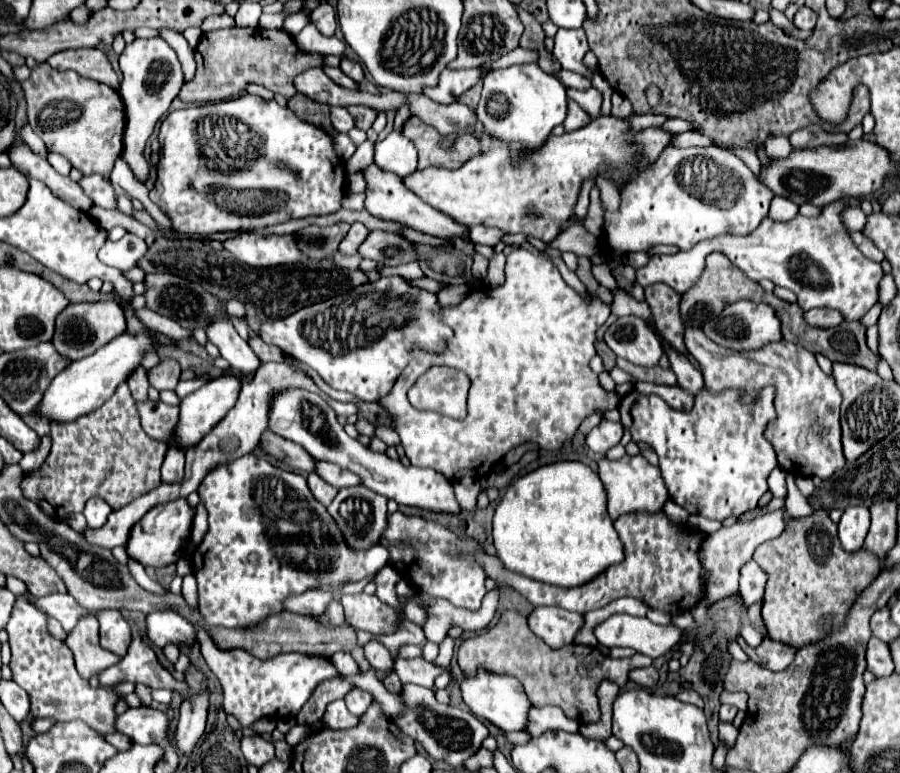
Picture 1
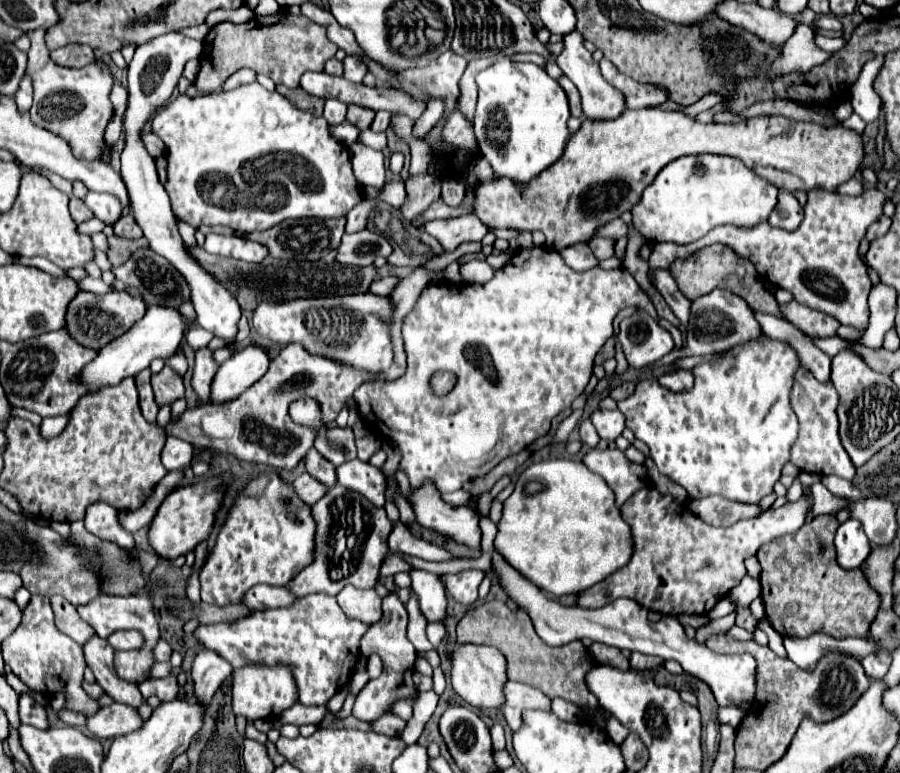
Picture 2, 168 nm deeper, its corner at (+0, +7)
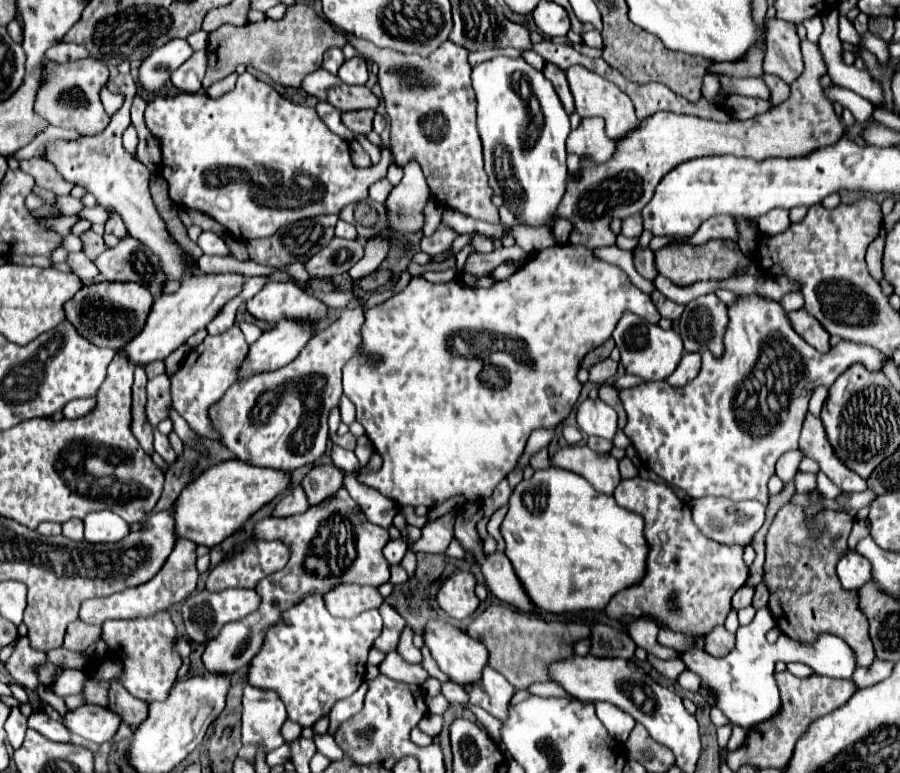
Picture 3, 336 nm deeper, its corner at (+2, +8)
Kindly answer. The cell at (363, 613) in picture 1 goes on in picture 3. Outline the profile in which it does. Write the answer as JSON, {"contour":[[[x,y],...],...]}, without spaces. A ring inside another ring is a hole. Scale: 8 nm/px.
{"contour":[[[341,584],[335,586],[325,596],[327,610],[337,618],[355,618],[365,610],[379,608],[383,604],[383,596],[373,586],[359,584]]]}

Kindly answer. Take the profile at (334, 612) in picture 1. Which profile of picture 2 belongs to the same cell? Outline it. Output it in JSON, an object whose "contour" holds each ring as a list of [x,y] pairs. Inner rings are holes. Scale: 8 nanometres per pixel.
{"contour":[[[313,593],[297,599],[291,607],[283,609],[265,609],[255,611],[249,617],[243,617],[235,623],[217,623],[217,625],[199,625],[193,635],[197,637],[203,649],[215,651],[225,661],[229,661],[235,669],[243,667],[251,661],[273,665],[273,663],[287,663],[293,669],[297,687],[299,687],[299,703],[301,705],[325,705],[343,685],[349,683],[353,669],[359,657],[359,639],[367,631],[367,625],[355,619],[349,619],[335,597],[325,593]]]}

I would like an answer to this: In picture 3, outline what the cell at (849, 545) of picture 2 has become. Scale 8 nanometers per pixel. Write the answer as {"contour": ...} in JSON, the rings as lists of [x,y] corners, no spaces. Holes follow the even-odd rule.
{"contour":[[[849,550],[837,564],[837,576],[845,590],[861,590],[871,582],[871,566],[861,554]]]}

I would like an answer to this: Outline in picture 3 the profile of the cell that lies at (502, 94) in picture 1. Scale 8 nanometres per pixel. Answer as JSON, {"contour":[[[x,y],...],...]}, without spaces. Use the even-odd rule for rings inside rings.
{"contour":[[[497,56],[497,58],[477,64],[471,72],[471,78],[473,78],[475,94],[477,94],[477,128],[479,128],[479,134],[483,140],[485,172],[489,176],[489,186],[493,188],[493,192],[497,196],[503,198],[503,204],[519,218],[519,222],[523,226],[541,228],[547,222],[553,222],[557,218],[557,206],[561,204],[561,198],[567,188],[567,178],[569,178],[567,164],[565,164],[565,156],[567,156],[565,140],[567,140],[571,128],[569,128],[569,114],[565,114],[561,100],[557,98],[551,82],[543,76],[543,72],[529,66],[523,58],[505,58],[505,56]],[[523,90],[529,90],[531,96],[535,96],[539,100],[541,114],[545,118],[541,134],[535,140],[531,150],[523,150],[523,146],[521,146],[521,134],[531,124],[527,100],[523,100],[523,96],[521,96]]]}

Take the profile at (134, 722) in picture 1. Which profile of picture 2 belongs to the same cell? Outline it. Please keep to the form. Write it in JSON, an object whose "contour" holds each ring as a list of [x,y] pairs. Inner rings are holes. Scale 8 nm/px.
{"contour":[[[113,703],[109,707],[101,707],[93,717],[87,717],[87,727],[97,739],[113,739],[139,731],[139,727],[143,727],[143,719],[137,707]]]}

